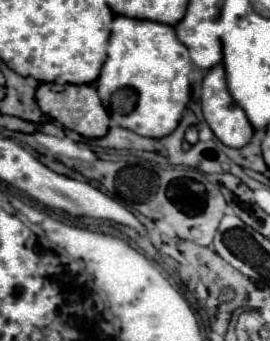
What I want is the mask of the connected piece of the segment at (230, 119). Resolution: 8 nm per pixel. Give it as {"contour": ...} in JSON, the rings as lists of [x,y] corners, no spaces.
{"contour":[[[221,63],[211,67],[203,79],[201,107],[205,121],[221,143],[227,147],[245,147],[251,141],[253,127],[245,111],[233,101]]]}

